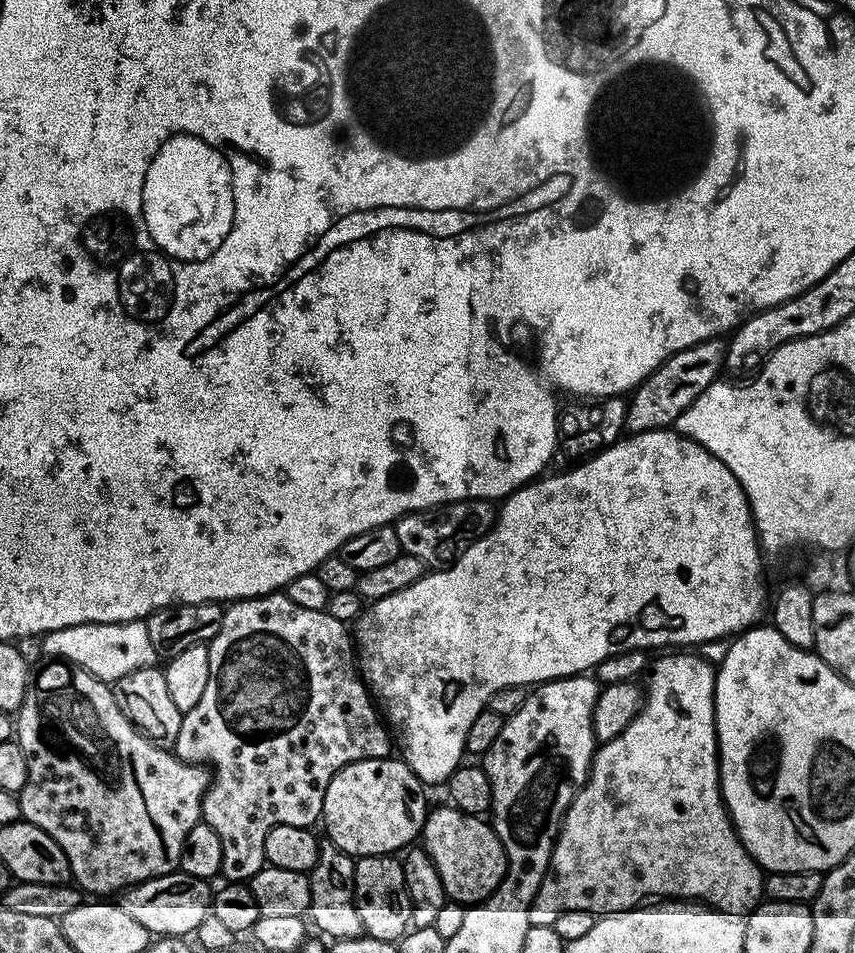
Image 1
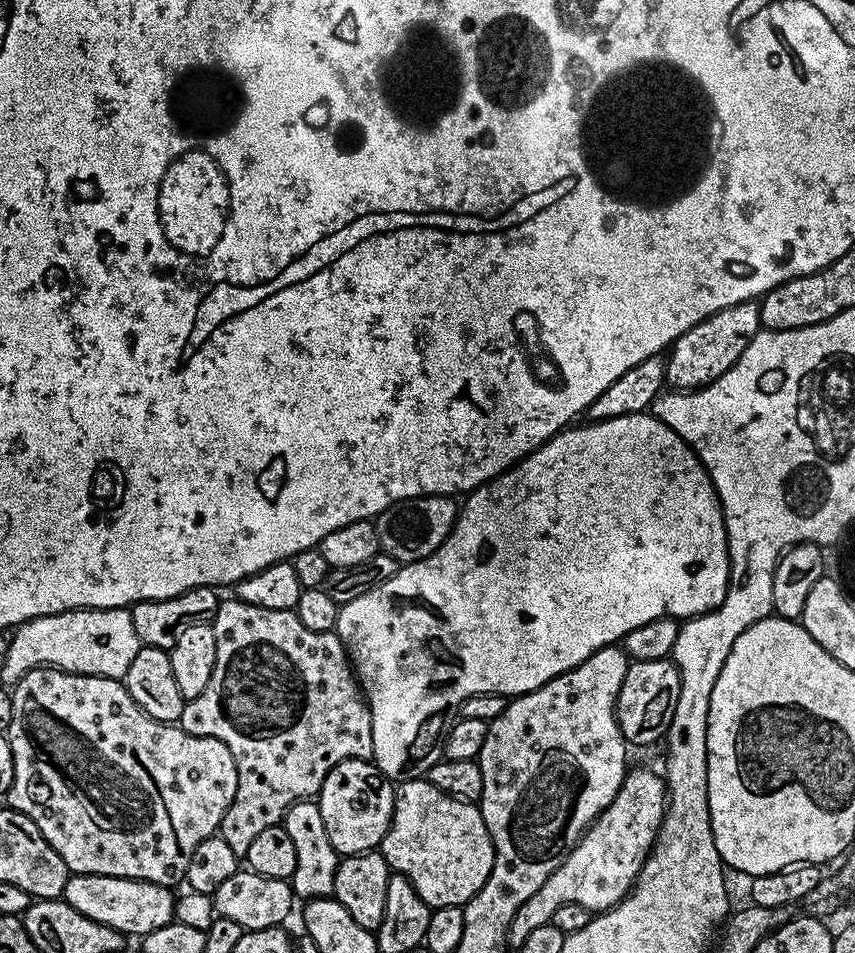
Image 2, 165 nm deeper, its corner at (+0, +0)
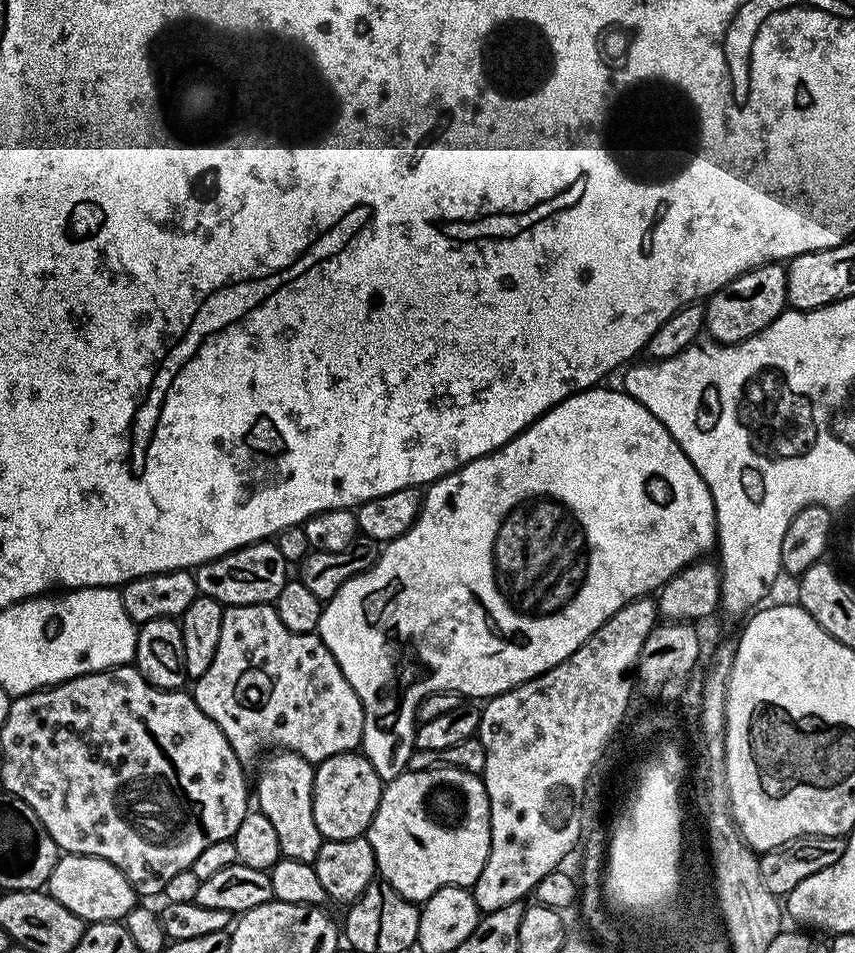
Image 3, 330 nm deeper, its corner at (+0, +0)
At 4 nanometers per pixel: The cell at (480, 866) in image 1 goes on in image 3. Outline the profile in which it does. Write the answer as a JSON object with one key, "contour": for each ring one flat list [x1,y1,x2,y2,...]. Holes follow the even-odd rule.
{"contour":[[443,766,444,768,424,768,421,772,405,770,398,778,387,781,384,784,384,792,380,796,380,805,372,819,372,825,368,827,367,838,374,850,377,873,400,896,413,902,425,902,436,891,443,887,462,887,471,889,476,880,482,874,482,866,486,866,486,858,490,854,490,798,486,794,486,786,483,779,477,773,463,772,461,768]]}

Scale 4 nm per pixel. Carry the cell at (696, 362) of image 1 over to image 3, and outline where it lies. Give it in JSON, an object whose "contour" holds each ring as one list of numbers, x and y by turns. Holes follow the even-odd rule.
{"contour":[[783,263,763,264,731,280,704,304,704,326,717,344,737,344,761,332,785,311,788,303,788,273]]}

